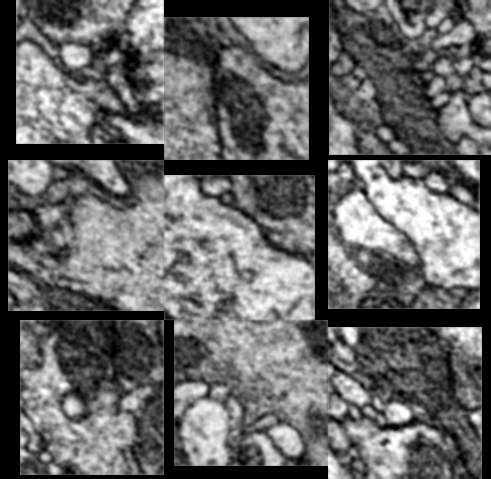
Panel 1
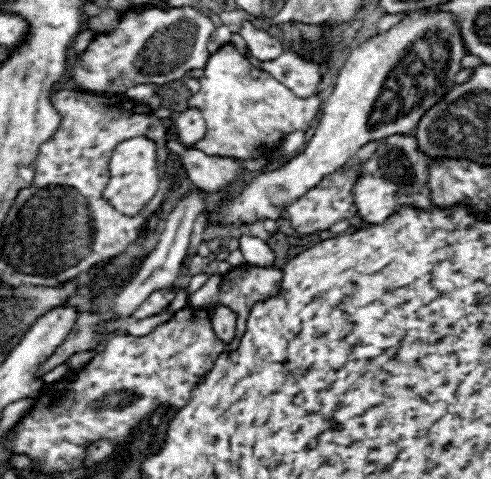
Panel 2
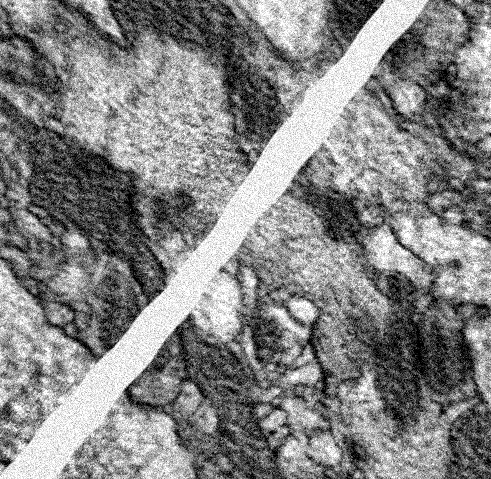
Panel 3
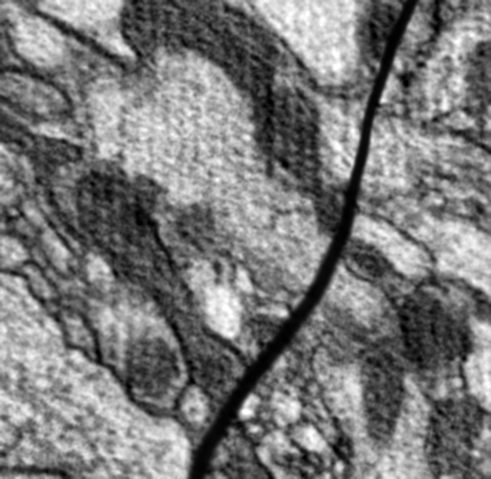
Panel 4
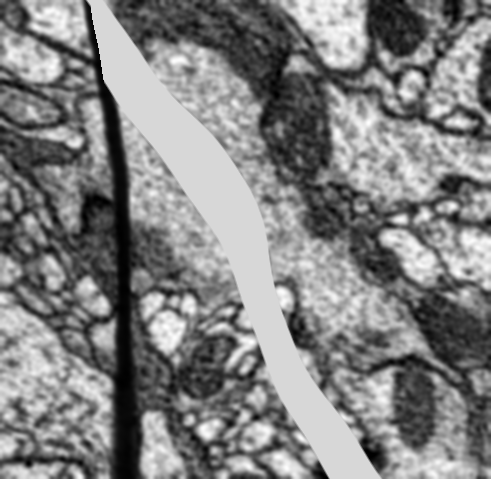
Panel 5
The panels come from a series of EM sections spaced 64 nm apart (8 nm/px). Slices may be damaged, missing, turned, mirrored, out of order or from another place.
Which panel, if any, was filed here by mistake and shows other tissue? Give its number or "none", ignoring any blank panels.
2

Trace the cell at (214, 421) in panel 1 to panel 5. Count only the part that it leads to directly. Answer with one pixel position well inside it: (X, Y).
(167, 332)

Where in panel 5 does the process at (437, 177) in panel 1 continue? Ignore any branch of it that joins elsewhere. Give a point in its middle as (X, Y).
(448, 207)

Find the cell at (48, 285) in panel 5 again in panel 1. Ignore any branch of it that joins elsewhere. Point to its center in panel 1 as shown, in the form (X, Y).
(350, 389)

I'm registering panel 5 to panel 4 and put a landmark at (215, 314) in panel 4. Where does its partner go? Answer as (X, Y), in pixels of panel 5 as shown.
(157, 332)

